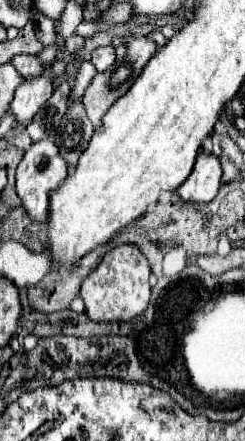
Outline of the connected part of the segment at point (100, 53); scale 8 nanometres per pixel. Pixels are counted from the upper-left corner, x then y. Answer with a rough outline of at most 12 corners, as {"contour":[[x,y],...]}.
{"contour":[[100,46],[92,52],[98,72],[114,64],[114,46]]}

